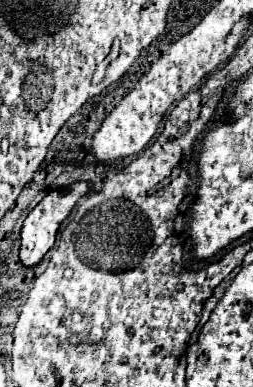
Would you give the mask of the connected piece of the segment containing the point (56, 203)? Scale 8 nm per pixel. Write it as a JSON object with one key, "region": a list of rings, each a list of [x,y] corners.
{"region":[[[76,182],[68,188],[58,188],[58,190],[50,190],[42,200],[40,204],[28,214],[28,218],[24,220],[24,226],[22,226],[22,246],[20,246],[20,262],[24,266],[34,266],[42,260],[42,256],[54,246],[56,242],[56,232],[60,228],[60,224],[70,216],[72,208],[76,206],[76,202],[88,194],[92,188],[92,182]]]}

